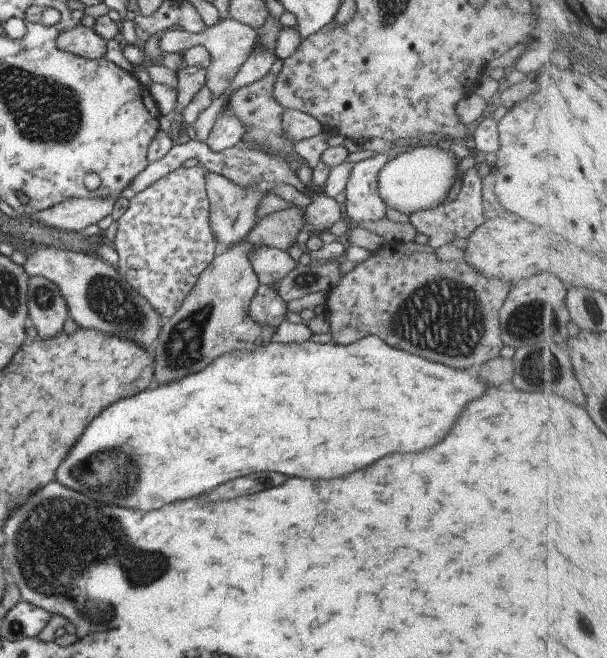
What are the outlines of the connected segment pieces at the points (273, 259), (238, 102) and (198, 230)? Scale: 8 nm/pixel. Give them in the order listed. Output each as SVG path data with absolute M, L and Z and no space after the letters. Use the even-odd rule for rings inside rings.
M255 244L255 248L251 250L251 254L247 254L247 258L256 274L258 284L265 286L279 282L296 266L285 251L265 244Z
M275 59L271 70L267 72L267 76L263 76L261 80L253 82L248 86L243 86L237 89L233 94L229 95L227 100L227 112L235 114L235 118L239 118L241 126L247 128L247 132L241 136L240 142L237 144L244 148L255 148L263 153L273 152L276 158L281 158L289 164L289 168L293 170L293 173L300 168L301 158L297 158L295 150L293 150L294 142L285 138L283 132L281 132L281 114L283 114L283 107L279 106L275 100L273 100L273 84L275 84L275 74L281 69L281 61ZM261 146L267 146L267 148L261 148Z
M200 163L192 168L178 167L129 198L129 207L117 220L117 232L110 243L119 257L115 265L124 281L160 316L167 320L182 305L199 275L217 256L217 242L209 228L210 205L205 190L205 172Z

